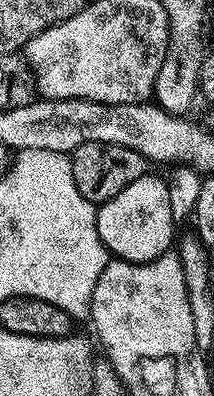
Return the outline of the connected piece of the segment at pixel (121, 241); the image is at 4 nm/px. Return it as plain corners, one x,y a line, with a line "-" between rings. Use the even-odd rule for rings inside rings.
147,173
97,208
97,233
107,252
130,263
147,263
173,246
176,220
171,211
167,185
165,178

